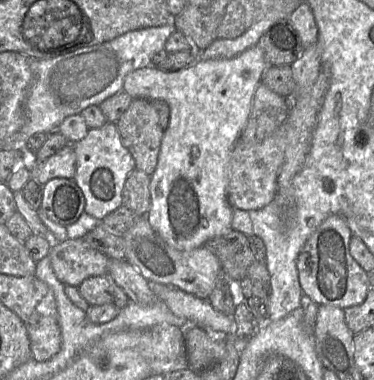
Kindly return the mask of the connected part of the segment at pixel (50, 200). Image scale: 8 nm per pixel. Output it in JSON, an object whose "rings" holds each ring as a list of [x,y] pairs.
{"rings":[[[54,178],[44,185],[41,210],[61,226],[75,223],[85,204],[84,194],[73,179]]]}

